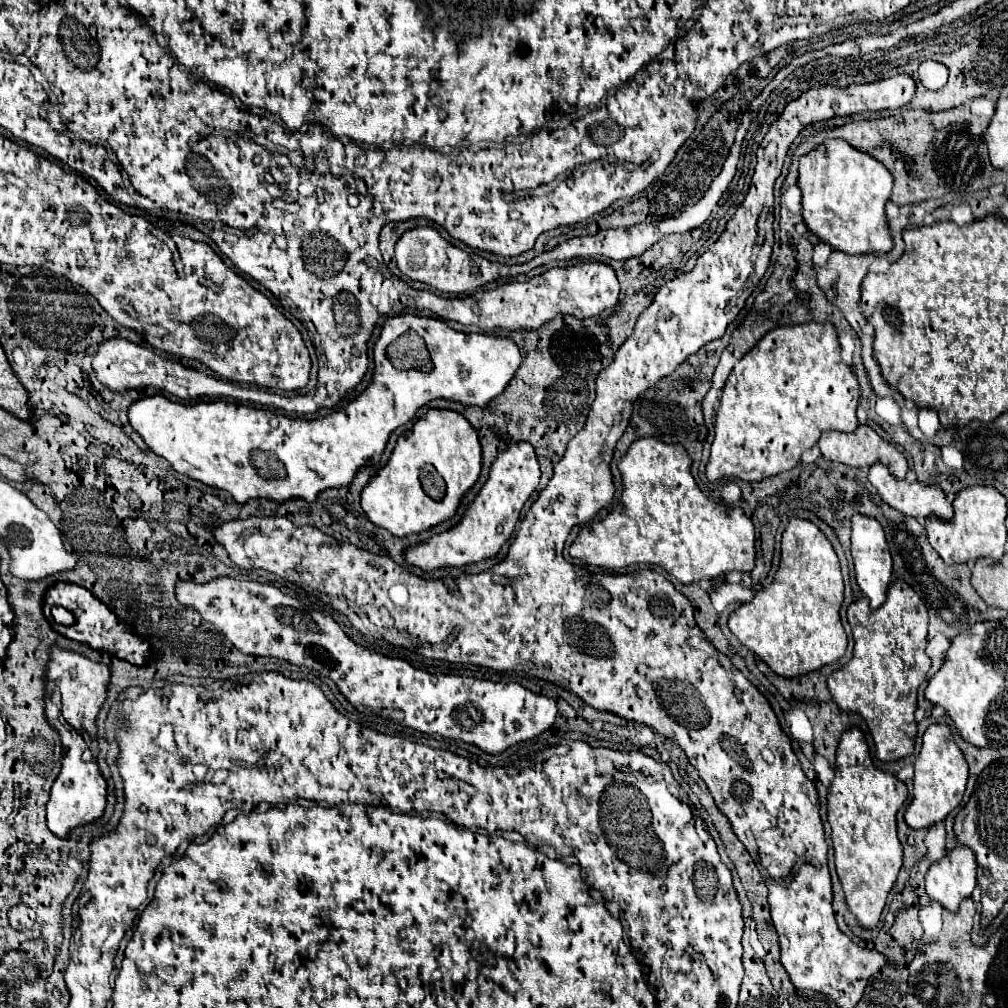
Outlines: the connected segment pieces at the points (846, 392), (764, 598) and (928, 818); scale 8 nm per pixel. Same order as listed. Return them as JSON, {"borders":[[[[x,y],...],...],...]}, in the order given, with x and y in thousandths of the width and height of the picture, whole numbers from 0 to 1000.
{"borders":[[[[802,319],[766,325],[720,377],[710,407],[706,450],[700,460],[702,476],[756,476],[786,466],[796,448],[810,442],[817,427],[847,429],[851,425],[851,397],[853,383],[845,363],[833,353],[827,321]]],[[[786,514],[776,532],[776,558],[768,577],[728,605],[722,621],[726,629],[770,669],[786,673],[808,667],[837,651],[839,629],[831,609],[835,595],[837,577],[823,536],[810,520]]],[[[925,718],[915,734],[915,744],[907,756],[907,786],[905,796],[897,808],[903,821],[923,821],[935,815],[952,796],[958,784],[960,758],[948,740],[942,722],[937,718]]]]}

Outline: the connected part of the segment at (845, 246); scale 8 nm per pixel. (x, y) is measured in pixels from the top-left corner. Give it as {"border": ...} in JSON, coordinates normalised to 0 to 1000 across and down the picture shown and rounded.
{"border":[[[817,139],[794,157],[792,171],[796,214],[806,232],[839,252],[875,252],[885,248],[887,240],[879,218],[879,200],[887,187],[887,175],[877,163],[845,147],[839,139]]]}

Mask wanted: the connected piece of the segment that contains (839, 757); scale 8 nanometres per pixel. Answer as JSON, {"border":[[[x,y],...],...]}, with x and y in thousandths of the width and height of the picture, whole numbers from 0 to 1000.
{"border":[[[851,722],[837,726],[837,732],[831,738],[829,746],[829,760],[827,760],[827,776],[821,784],[821,815],[825,819],[825,835],[829,847],[829,863],[839,887],[839,897],[843,905],[849,909],[851,917],[859,923],[867,923],[873,915],[873,907],[877,903],[881,885],[885,883],[889,869],[895,861],[895,837],[889,825],[889,806],[899,796],[901,784],[899,778],[893,776],[889,770],[875,766],[867,760],[857,728]]]}

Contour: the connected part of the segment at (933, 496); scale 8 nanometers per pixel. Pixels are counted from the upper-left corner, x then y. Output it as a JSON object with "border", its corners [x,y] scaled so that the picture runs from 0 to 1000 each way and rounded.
{"border":[[[873,458],[863,464],[861,476],[881,502],[897,508],[899,512],[931,512],[935,516],[942,516],[946,510],[944,500],[940,500],[937,488],[931,482],[889,476],[883,466]]]}

